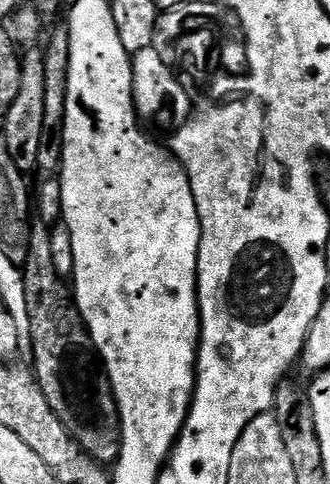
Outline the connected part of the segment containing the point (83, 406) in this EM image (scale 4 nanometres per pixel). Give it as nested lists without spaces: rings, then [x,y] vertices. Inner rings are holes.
[[[36,223],[31,226],[30,241],[28,243],[28,258],[24,260],[22,272],[24,275],[24,287],[26,291],[26,311],[28,312],[28,318],[30,319],[30,335],[32,336],[32,351],[30,357],[31,360],[36,360],[36,369],[34,368],[36,384],[39,385],[42,395],[46,399],[46,403],[50,403],[50,411],[54,411],[54,415],[60,420],[62,427],[75,439],[82,452],[88,454],[88,456],[97,463],[105,463],[104,461],[108,461],[108,463],[115,462],[116,458],[120,455],[120,419],[119,414],[116,411],[116,402],[110,392],[108,378],[102,372],[102,365],[98,360],[98,354],[92,347],[92,338],[88,335],[88,328],[84,326],[84,320],[80,318],[80,313],[76,310],[73,294],[70,292],[69,286],[65,283],[65,280],[60,278],[54,271],[54,263],[52,262],[52,256],[50,255],[49,226],[43,223]]]

